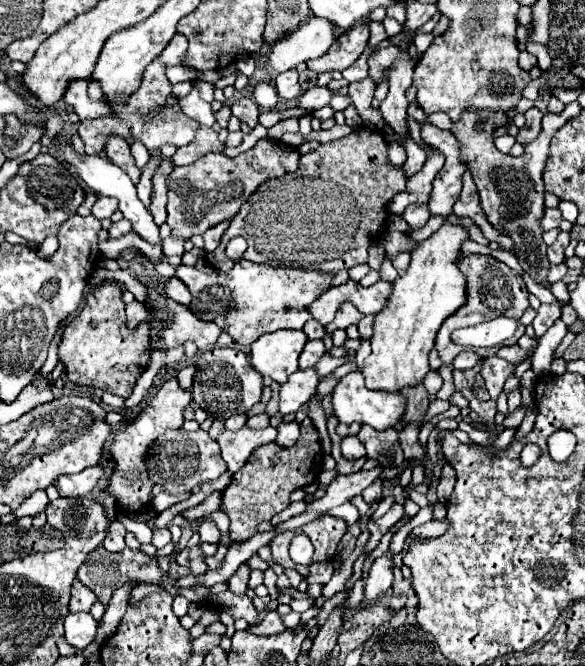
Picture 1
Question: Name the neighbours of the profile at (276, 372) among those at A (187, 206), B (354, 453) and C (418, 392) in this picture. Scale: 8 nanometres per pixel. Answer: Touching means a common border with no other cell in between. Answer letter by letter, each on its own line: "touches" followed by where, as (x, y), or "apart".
A: apart
B: apart
C: apart

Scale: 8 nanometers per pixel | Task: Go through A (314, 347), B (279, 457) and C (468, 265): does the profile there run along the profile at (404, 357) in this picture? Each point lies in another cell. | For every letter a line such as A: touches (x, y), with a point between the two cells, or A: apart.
A: apart
B: apart
C: touches (459, 307)

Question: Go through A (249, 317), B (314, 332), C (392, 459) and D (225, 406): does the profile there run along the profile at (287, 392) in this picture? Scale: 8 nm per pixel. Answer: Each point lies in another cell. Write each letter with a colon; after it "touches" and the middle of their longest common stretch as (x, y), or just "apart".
A: apart
B: apart
C: apart
D: apart

